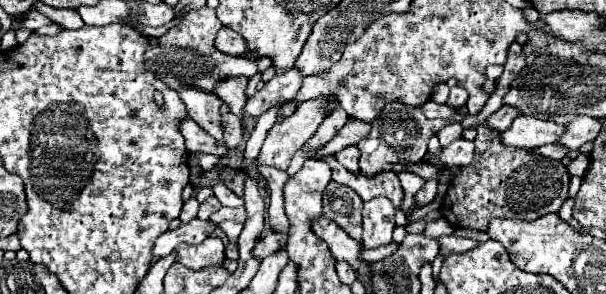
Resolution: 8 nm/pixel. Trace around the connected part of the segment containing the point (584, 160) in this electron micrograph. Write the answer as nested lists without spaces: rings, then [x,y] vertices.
[[[579,154],[579,156],[571,162],[569,172],[571,172],[571,176],[583,176],[583,174],[587,172],[587,168],[589,168],[589,156],[587,156],[587,154]]]

